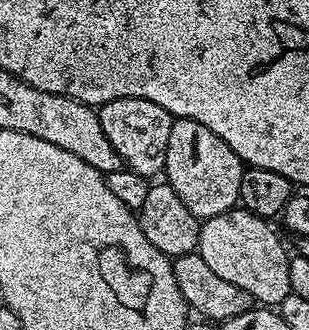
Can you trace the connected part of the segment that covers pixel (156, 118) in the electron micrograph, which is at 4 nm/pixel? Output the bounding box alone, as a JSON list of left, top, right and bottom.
[97,97,175,179]

